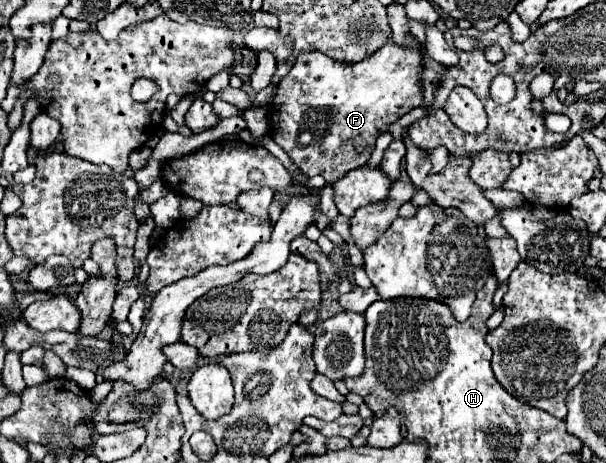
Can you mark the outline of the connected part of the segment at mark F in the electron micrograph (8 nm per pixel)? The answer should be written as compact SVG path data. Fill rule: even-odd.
M412 33L408 35L406 45L396 45L392 39L388 39L384 47L358 63L332 61L320 51L300 53L290 73L278 83L276 97L270 105L272 139L308 177L322 175L328 183L334 183L344 177L344 173L366 165L374 151L376 139L386 133L396 119L422 105L422 73L424 43L420 43Z

